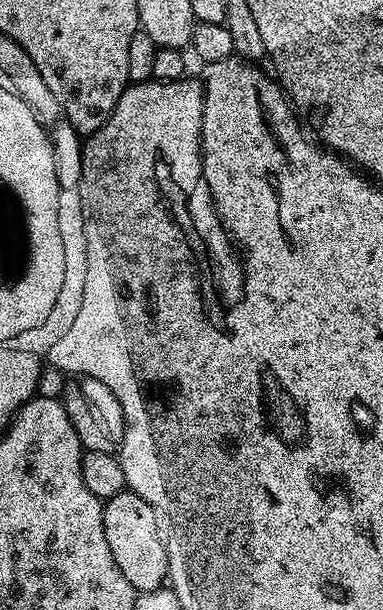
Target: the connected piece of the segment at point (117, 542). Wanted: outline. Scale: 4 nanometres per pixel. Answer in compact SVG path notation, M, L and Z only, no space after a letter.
M127 490L103 503L102 517L104 538L108 538L108 550L112 550L116 566L120 566L124 578L132 582L135 593L163 587L168 580L168 554L164 532L160 527L160 516L156 509L144 502L144 498L140 498L135 492Z

